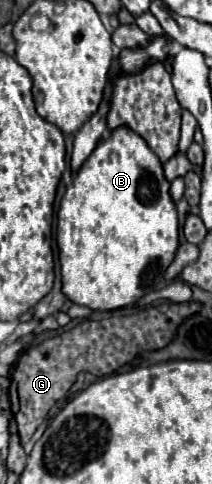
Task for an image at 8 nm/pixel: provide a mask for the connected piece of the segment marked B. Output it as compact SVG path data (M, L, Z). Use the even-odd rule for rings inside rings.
M115 129L67 187L57 215L57 245L63 277L63 293L69 301L93 311L111 311L139 301L147 291L147 273L155 277L169 267L179 245L177 211L169 197L169 183L163 177L163 167L147 143L133 131Z

